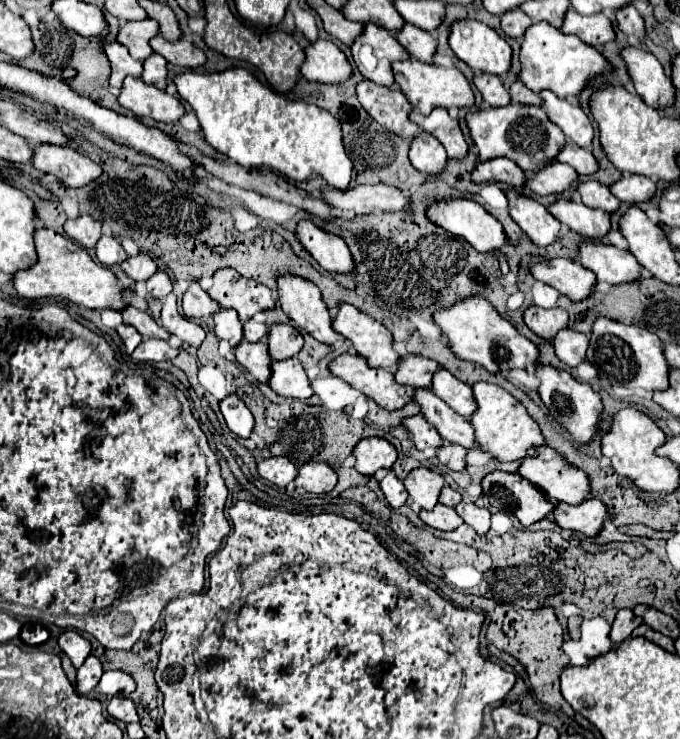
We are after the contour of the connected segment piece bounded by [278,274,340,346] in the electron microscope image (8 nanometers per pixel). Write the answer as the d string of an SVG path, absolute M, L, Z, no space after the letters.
M298 276L278 278L278 302L298 330L312 334L318 342L332 346L338 332L332 328L330 312L316 284Z

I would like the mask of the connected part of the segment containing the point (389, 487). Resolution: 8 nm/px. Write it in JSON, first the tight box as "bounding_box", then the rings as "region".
{"bounding_box":[380,472,408,508],"region":[[[388,472],[386,478],[380,480],[380,488],[382,488],[382,492],[392,508],[400,508],[408,502],[408,492],[406,492],[404,484],[396,478],[394,472]]]}

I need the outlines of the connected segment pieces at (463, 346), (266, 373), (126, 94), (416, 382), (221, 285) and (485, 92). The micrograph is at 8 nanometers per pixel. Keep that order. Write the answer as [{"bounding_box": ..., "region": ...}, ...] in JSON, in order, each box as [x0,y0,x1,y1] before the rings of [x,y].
[{"bounding_box":[432,296,538,372],"region":[[[482,296],[462,298],[452,306],[436,310],[432,316],[448,340],[446,346],[460,360],[480,364],[488,372],[500,372],[506,368],[524,368],[526,362],[536,364],[538,348],[528,338],[518,334],[518,330],[508,320],[504,320],[496,312],[496,308]]]},{"bounding_box":[236,340,272,384],"region":[[[242,340],[236,348],[236,360],[248,370],[252,372],[258,382],[268,384],[268,378],[272,374],[272,358],[268,354],[268,344],[266,342],[246,342]]]},{"bounding_box":[118,76,184,122],"region":[[[128,76],[118,94],[120,106],[132,110],[138,118],[148,116],[160,122],[176,122],[184,114],[184,106],[168,92],[144,84],[140,78]]]},{"bounding_box":[396,354,440,388],"region":[[[408,354],[398,362],[398,372],[396,382],[412,386],[412,388],[430,388],[432,384],[432,374],[440,370],[440,364],[434,360],[428,360],[424,356],[414,356]]]},{"bounding_box":[210,268,276,322],"region":[[[222,268],[214,274],[214,286],[210,296],[222,308],[234,308],[242,322],[250,320],[256,312],[274,310],[276,300],[272,298],[272,290],[254,280],[242,278],[232,268]]]},{"bounding_box":[474,74,510,106],"region":[[[478,74],[474,76],[474,84],[480,90],[482,98],[490,106],[508,106],[510,104],[510,94],[502,86],[502,80],[494,74]]]}]

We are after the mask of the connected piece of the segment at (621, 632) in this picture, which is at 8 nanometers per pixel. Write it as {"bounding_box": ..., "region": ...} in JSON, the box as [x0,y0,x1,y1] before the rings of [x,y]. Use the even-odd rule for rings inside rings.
{"bounding_box":[610,608,642,644],"region":[[[624,608],[624,610],[620,610],[620,612],[616,614],[616,620],[614,620],[614,624],[612,624],[610,640],[612,640],[614,644],[620,644],[620,642],[624,642],[626,638],[630,638],[632,630],[634,630],[636,626],[640,626],[640,624],[642,624],[642,618],[634,616],[634,612],[632,612],[630,608]]]}

